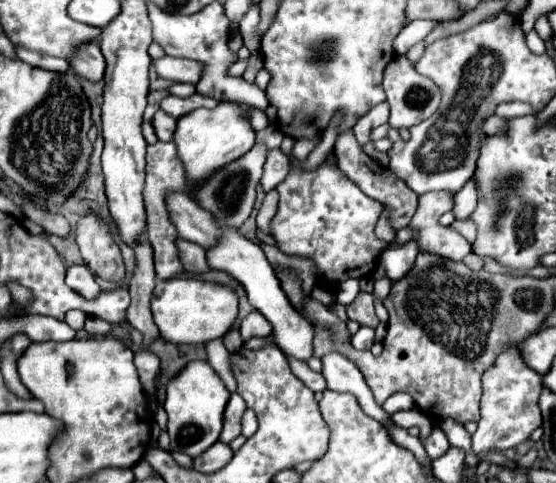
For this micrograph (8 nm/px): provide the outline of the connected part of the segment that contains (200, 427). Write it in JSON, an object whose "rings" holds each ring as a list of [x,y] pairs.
{"rings":[[[190,362],[176,378],[166,386],[166,414],[168,414],[168,434],[170,450],[184,452],[192,458],[208,450],[220,436],[224,406],[230,398],[230,392],[224,388],[222,380],[210,368],[208,362]]]}

